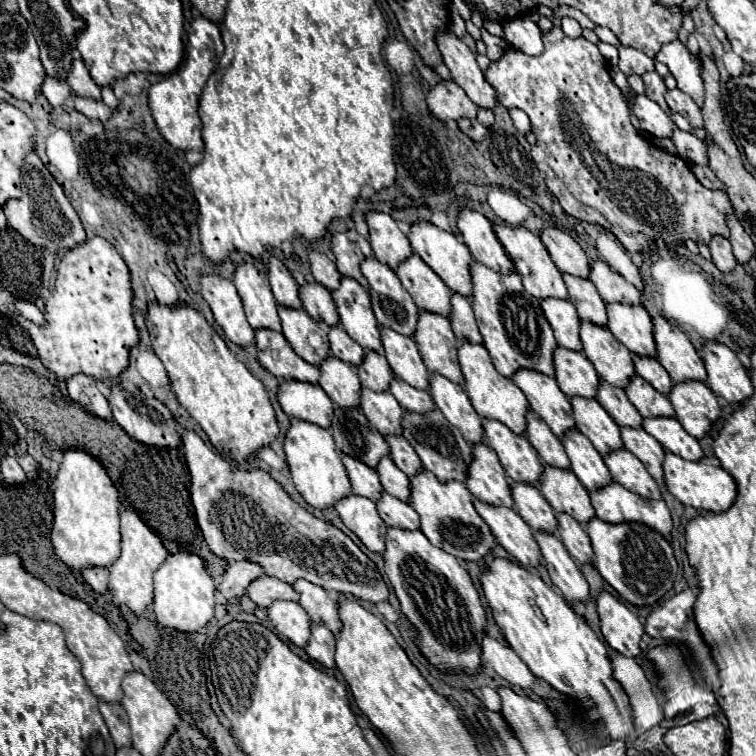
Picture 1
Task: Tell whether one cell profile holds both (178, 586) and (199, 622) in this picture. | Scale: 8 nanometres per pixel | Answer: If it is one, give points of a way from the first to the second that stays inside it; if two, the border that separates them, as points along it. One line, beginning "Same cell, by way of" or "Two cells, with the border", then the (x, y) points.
Same cell, by way of (193, 602)

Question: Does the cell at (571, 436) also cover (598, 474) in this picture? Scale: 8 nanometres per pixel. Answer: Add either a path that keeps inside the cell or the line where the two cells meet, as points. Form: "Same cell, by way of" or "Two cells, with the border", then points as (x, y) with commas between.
Same cell, by way of (580, 441), (591, 470)

